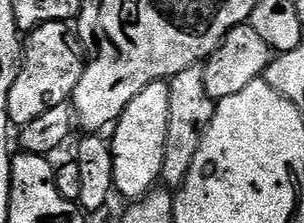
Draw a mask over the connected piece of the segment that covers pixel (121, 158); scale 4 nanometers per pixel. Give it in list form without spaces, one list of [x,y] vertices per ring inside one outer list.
[[[157,80],[152,82],[152,86],[144,86],[144,90],[140,90],[140,94],[136,94],[136,98],[132,98],[132,102],[128,102],[128,106],[124,110],[124,114],[118,119],[117,124],[113,125],[112,133],[109,137],[110,149],[112,150],[112,170],[114,171],[114,186],[117,195],[120,197],[127,196],[127,201],[133,202],[142,199],[147,192],[151,191],[161,181],[162,167],[164,166],[164,142],[168,142],[168,98],[170,97],[170,86],[167,81]]]

